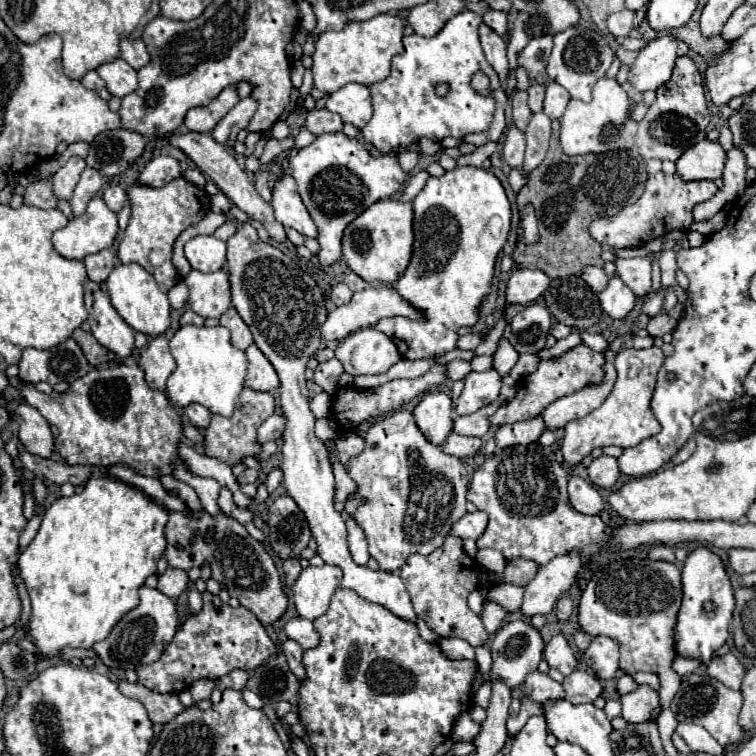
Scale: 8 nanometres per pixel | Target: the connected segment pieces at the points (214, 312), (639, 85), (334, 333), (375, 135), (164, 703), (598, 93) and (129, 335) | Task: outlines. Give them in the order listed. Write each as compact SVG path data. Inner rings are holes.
M221 267L221 271L201 273L191 271L185 279L189 287L189 307L203 317L221 317L231 307L231 291L229 291L229 271Z
M661 35L653 41L649 41L647 47L639 51L639 57L635 59L629 81L637 91L657 89L663 83L669 81L673 65L677 59L677 39L673 35Z
M391 285L367 287L365 291L353 293L353 297L351 297L351 301L347 305L341 305L341 307L333 309L327 315L327 321L321 327L323 339L327 339L327 341L343 341L349 333L355 333L355 331L359 331L363 327L373 327L383 317L397 317L397 315L407 317L407 319L425 319L421 315L421 311L417 311L417 307L409 307L409 303L405 303L405 299L401 299L401 295L397 295L397 291L393 291Z
M461 11L451 17L435 37L427 39L415 33L411 37L403 37L405 49L393 57L391 75L369 87L373 95L373 117L361 129L365 141L383 153L395 153L401 147L417 143L419 137L441 141L443 137L465 137L491 127L495 99L489 95L479 95L473 89L471 79L477 71L483 71L489 77L491 91L495 91L501 83L479 45L479 25L481 15ZM439 81L449 83L449 93L445 97L437 97L433 91L433 85Z
M119 681L117 683L119 691L131 699L137 699L145 705L149 711L149 719L153 723L169 723L177 713L181 713L185 707L179 703L177 693L155 693L149 691L147 687L141 687L139 683L129 683L129 681Z
M603 77L595 83L595 93L591 103L581 103L571 99L565 115L561 117L561 147L567 155L585 153L607 153L619 149L633 149L637 135L637 121L631 119L633 101L615 77Z
M107 293L103 299L105 301L93 301L93 307L87 307L91 333L103 347L125 359L133 351L135 331L115 311Z

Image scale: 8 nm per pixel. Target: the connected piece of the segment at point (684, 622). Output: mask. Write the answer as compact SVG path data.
M699 545L689 553L683 563L683 603L675 625L675 649L679 655L691 655L703 663L711 661L711 655L727 641L729 623L733 617L733 585L725 571L725 565L717 553Z

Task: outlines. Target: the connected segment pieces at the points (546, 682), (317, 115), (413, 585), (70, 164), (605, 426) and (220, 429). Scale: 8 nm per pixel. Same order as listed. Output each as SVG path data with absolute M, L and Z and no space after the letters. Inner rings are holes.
M533 671L525 677L525 696L521 699L522 709L515 718L508 718L507 731L517 733L531 715L543 715L541 703L545 699L561 699L565 695L561 683L553 681L547 673Z
M311 109L307 113L307 121L305 127L315 133L315 135L323 135L323 133L335 133L343 129L343 121L339 115L333 115L333 111L325 111L325 109Z
M447 537L445 543L431 555L411 555L401 567L401 579L411 595L411 603L419 617L425 615L425 623L439 637L461 637L469 645L485 645L489 633L485 631L481 617L473 613L467 605L467 595L479 585L479 565L475 559L467 557L463 551L463 541L457 537Z
M71 157L55 175L53 175L53 193L61 199L71 199L73 189L79 181L81 171L85 169L83 157Z
M655 345L649 349L629 347L617 353L615 357L617 381L605 403L593 409L589 415L567 423L565 427L565 435L561 441L561 453L565 463L569 465L581 463L581 459L589 455L595 447L617 445L621 449L627 449L661 431L661 425L657 423L655 415L649 411L649 399L653 399L653 387L657 383L657 373L661 369L661 363L665 363L665 355Z
M243 387L241 399L237 401L237 407L231 417L221 417L221 415L211 415L211 423L205 429L205 455L215 457L229 467L239 465L245 457L257 457L261 453L261 443L257 443L257 427L271 417L275 411L275 397L271 393L263 391L253 391L249 387Z

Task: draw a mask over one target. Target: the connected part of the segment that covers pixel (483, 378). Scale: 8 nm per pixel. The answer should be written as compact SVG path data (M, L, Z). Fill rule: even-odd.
M489 369L489 371L483 371L483 373L471 371L465 377L465 389L457 399L457 407L455 407L457 415L475 413L477 409L497 401L501 385L503 385L501 379L503 377L495 369Z

